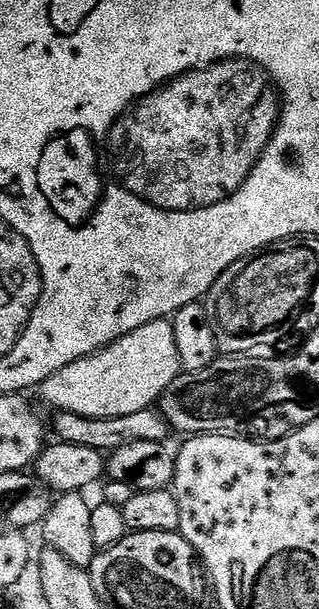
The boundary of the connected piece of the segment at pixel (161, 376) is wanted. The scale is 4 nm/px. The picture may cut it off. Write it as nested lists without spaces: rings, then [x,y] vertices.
[[[172,319],[152,320],[95,354],[55,370],[40,384],[39,393],[57,412],[83,414],[83,418],[123,418],[123,414],[154,407],[182,372]]]

